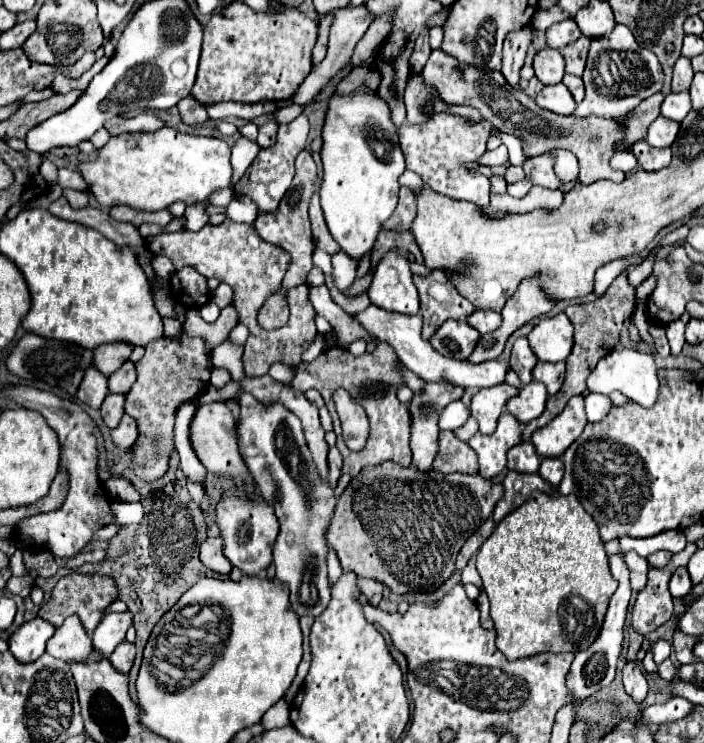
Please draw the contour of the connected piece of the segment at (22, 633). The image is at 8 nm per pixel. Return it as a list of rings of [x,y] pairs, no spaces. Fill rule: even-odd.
[[[33,618],[25,624],[21,624],[11,636],[9,636],[9,650],[11,654],[21,662],[35,662],[45,654],[45,644],[53,636],[55,628],[43,618]]]

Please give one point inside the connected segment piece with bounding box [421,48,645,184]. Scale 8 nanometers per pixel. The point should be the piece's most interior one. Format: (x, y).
(593, 140)

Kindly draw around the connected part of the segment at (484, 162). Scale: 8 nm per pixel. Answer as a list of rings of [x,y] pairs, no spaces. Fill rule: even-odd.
[[[501,144],[493,152],[485,152],[485,156],[477,160],[477,164],[481,164],[481,166],[499,166],[499,164],[505,164],[505,162],[507,162],[507,148],[505,148],[505,144]]]

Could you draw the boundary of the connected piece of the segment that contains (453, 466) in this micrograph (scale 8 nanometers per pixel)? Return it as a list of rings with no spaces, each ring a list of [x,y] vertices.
[[[439,432],[439,452],[433,460],[437,472],[475,474],[475,452],[467,442],[461,442],[453,432]]]

